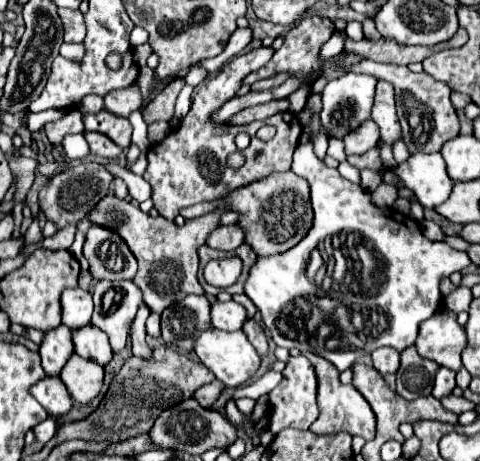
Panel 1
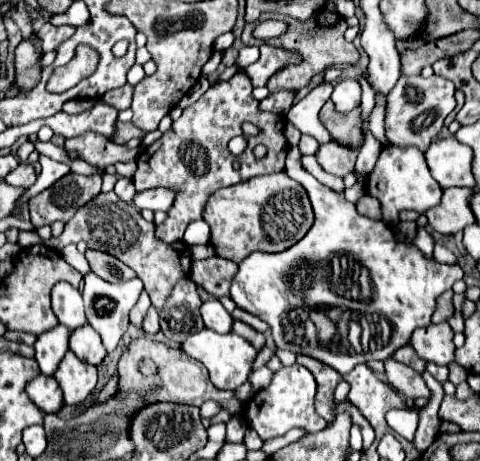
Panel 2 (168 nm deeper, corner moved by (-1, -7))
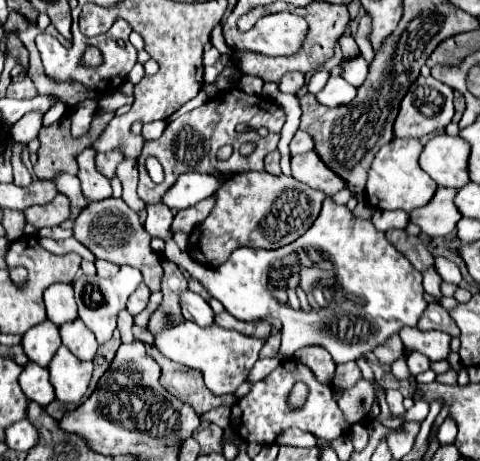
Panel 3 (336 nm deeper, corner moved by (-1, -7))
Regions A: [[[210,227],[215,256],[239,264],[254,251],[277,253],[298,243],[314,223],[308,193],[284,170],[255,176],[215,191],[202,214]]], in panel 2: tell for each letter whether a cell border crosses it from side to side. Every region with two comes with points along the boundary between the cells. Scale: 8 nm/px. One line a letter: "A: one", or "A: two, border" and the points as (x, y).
A: one

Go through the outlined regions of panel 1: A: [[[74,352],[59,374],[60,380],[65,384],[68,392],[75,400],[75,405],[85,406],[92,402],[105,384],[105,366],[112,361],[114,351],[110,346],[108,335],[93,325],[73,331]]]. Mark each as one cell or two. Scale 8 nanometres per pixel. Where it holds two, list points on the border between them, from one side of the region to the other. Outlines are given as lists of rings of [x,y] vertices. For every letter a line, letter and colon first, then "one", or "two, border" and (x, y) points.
A: two, border (75, 354), (93, 359), (104, 367)

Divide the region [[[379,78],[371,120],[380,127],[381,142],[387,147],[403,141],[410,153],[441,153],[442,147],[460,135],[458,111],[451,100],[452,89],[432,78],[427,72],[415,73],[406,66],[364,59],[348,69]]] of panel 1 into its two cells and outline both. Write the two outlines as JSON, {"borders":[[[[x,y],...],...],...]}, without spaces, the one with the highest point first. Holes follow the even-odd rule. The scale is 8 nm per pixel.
{"borders":[[[[364,59],[348,69],[350,72],[371,74],[389,82],[394,88],[396,108],[402,128],[402,138],[410,153],[441,153],[442,147],[460,135],[458,111],[451,100],[452,89],[446,83],[432,78],[427,72],[415,73],[406,66],[374,62]]],[[[385,80],[378,81],[371,120],[380,127],[381,142],[387,147],[403,141],[394,88]]]]}

